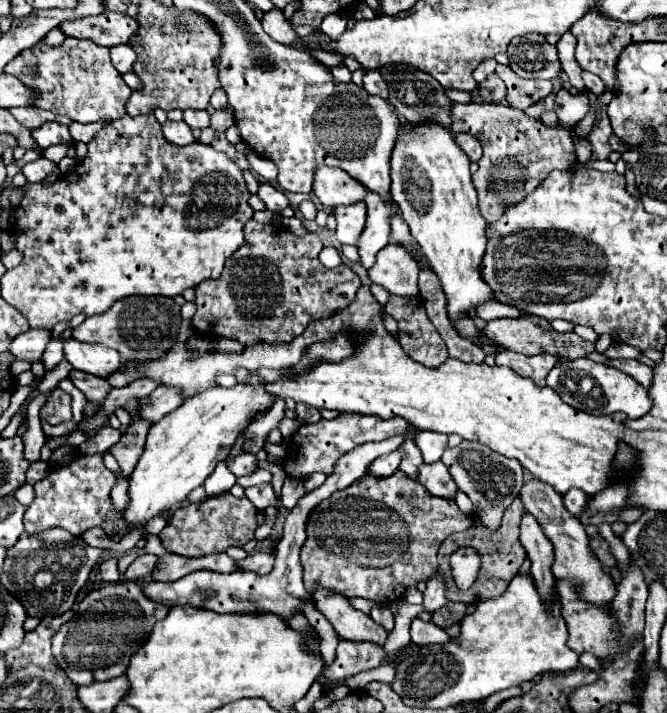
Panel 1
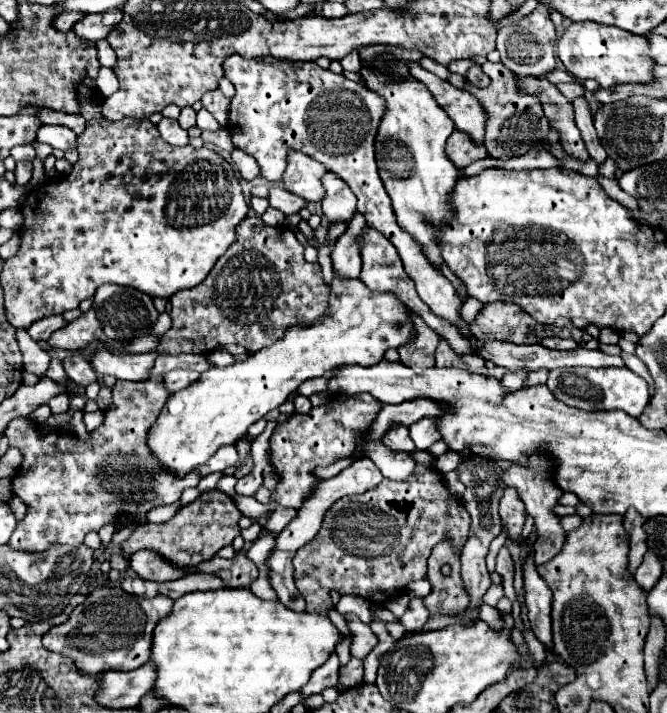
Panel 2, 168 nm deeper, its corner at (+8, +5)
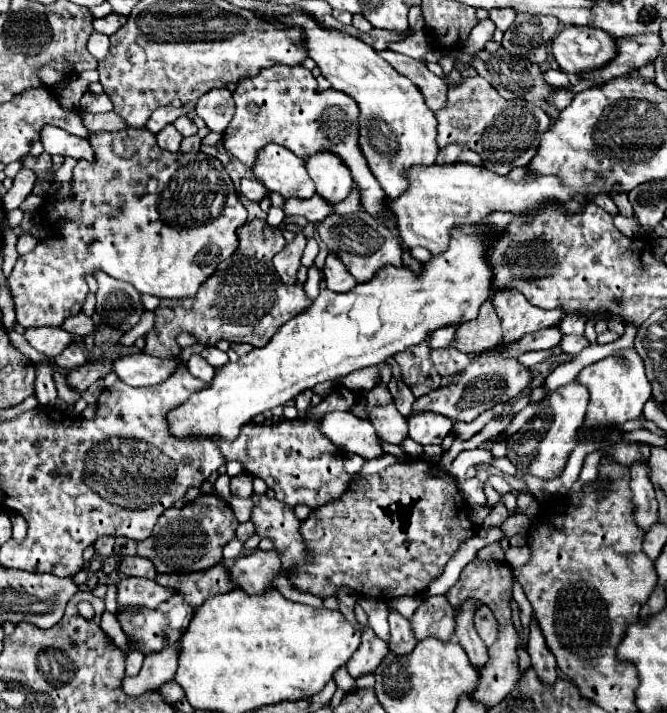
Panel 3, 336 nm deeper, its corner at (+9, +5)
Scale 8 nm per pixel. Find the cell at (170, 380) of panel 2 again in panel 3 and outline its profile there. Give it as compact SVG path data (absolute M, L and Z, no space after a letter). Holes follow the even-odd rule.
M193 353L191 355L191 359L187 361L187 369L193 373L193 377L197 377L197 379L201 379L201 381L211 381L213 379L213 375L215 375L215 367L211 367L201 355L197 355L197 353Z

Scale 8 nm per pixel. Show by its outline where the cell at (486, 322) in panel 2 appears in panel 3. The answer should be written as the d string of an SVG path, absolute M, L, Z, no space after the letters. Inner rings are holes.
M485 301L479 309L479 317L459 325L455 329L453 347L467 355L479 355L501 343L501 321L493 313L491 301Z

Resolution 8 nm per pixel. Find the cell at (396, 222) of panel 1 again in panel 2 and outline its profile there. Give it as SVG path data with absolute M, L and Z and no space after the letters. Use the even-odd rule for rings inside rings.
M230 55L224 61L224 77L236 87L236 95L230 105L230 137L234 147L252 155L260 165L260 175L272 183L282 183L282 175L288 165L290 151L302 151L320 161L328 171L344 179L358 197L358 211L366 217L368 225L384 233L398 249L408 277L416 283L420 299L432 309L434 315L450 321L460 335L472 345L472 353L508 369L558 369L558 367L624 367L622 357L606 355L602 351L572 349L552 351L542 345L514 345L506 341L480 341L470 333L470 325L462 319L462 301L456 295L452 283L440 275L422 253L422 247L396 223L396 215L390 205L390 197L384 191L378 175L374 143L380 121L386 113L386 101L364 87L346 79L342 73L332 73L310 61L284 61L274 57L246 59Z

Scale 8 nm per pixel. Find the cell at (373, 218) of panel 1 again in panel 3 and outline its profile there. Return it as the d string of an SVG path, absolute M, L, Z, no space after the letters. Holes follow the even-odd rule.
M327 257L325 283L327 283L327 289L333 293L347 293L357 285L357 281L349 277L347 269L341 265L341 261L337 261L337 257Z

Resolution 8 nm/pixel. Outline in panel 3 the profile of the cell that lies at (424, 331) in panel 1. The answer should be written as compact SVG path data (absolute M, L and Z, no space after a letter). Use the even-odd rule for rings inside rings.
M415 345L403 353L397 353L395 357L401 367L403 383L413 391L415 397L427 395L429 391L441 387L441 377L435 371L429 353L429 345Z

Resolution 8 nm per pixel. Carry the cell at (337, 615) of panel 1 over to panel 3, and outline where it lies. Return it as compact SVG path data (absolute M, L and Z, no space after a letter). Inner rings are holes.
M363 629L363 641L357 649L357 653L353 653L353 657L349 659L349 663L345 665L349 675L353 679L359 679L363 675L375 673L375 669L379 667L379 663L385 659L385 655L389 653L387 643L381 641L373 629Z

